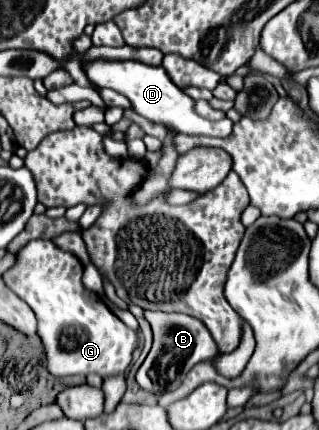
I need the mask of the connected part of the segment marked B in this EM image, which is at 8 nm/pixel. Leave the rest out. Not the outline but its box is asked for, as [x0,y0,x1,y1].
[136,310,218,394]

